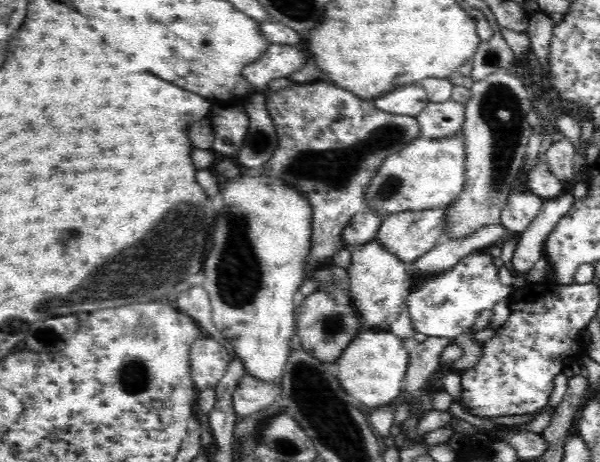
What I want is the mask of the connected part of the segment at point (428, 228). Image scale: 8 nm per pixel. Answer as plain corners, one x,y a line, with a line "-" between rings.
446,205
445,208
439,208
437,211
400,212
384,215
374,240
404,263
416,261
421,255
439,244
439,238
443,236
444,215
448,219
448,210
449,205

